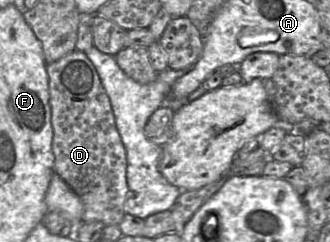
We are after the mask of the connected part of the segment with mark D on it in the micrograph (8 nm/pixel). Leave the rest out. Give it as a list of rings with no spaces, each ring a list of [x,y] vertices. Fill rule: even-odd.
[[[76,49],[57,61],[46,64],[46,70],[53,129],[54,173],[58,174],[81,200],[84,207],[82,223],[102,221],[106,226],[119,225],[125,216],[124,205],[129,191],[126,150],[100,77],[86,53]]]

